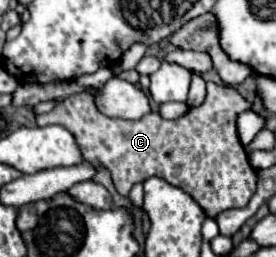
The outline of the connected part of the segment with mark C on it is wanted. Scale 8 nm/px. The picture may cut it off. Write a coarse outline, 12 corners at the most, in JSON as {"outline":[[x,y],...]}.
{"outline":[[209,82],[175,120],[99,114],[63,98],[65,126],[121,196],[159,176],[215,220],[257,186],[237,136],[251,102]]}

